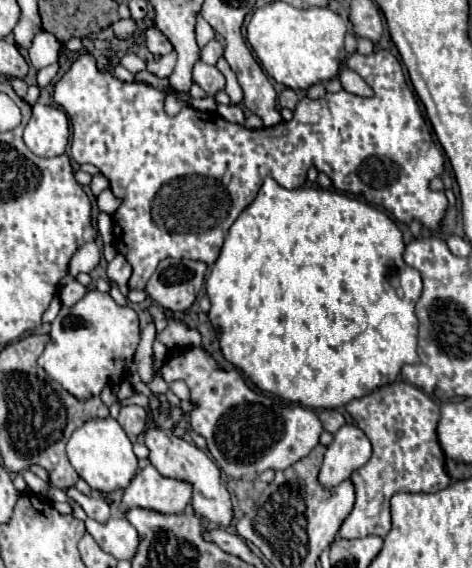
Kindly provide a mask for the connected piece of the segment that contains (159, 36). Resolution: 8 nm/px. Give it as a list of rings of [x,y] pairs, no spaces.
[[[155,25],[146,31],[146,42],[148,50],[153,55],[165,55],[165,53],[169,53],[173,49],[169,39],[163,37],[163,33]]]

